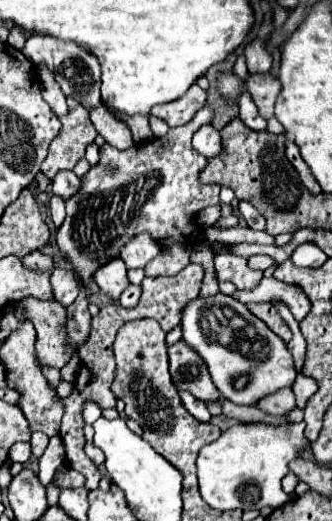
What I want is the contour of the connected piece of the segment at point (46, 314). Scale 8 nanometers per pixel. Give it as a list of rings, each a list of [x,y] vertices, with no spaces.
[[[26,297],[16,305],[16,313],[24,313],[24,321],[32,321],[36,327],[38,339],[36,339],[36,353],[42,365],[62,369],[70,357],[74,355],[74,347],[68,341],[68,331],[66,331],[66,307],[60,305],[58,301],[40,301],[36,297]]]

